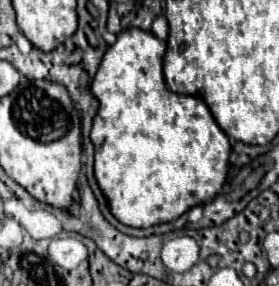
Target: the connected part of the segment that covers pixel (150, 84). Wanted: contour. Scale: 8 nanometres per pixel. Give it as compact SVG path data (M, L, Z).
M143 29L121 31L117 35L117 43L107 49L107 55L103 55L103 63L99 65L99 71L95 75L95 83L91 83L93 95L101 101L99 111L95 115L95 121L93 121L93 131L91 131L91 141L95 143L95 177L97 177L97 183L99 183L101 191L103 191L103 195L109 199L111 213L121 223L131 225L131 227L153 227L153 225L159 225L159 223L167 223L167 221L177 219L179 215L183 215L191 207L211 201L221 191L221 187L223 187L223 183L227 179L227 169L229 169L229 153L231 153L229 137L221 131L221 127L213 119L213 115L211 115L209 107L205 105L205 101L201 97L195 97L195 95L173 93L167 87L165 77L163 77L163 55L165 55L165 51L167 51L167 43L163 39L159 39L159 37L155 37L149 31L143 31Z

